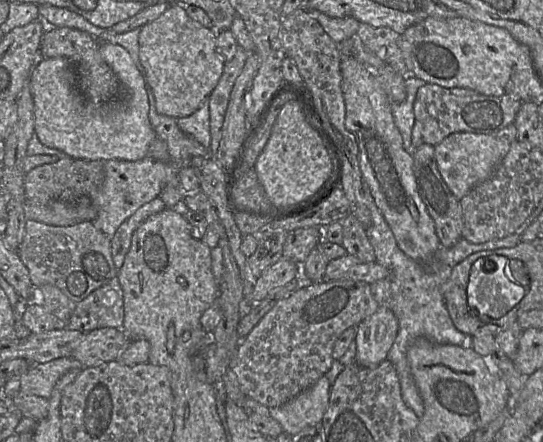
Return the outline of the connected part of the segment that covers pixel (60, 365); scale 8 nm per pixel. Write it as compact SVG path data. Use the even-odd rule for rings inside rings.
M68 356L46 363L32 364L20 378L20 391L49 399L56 382L68 371L84 367L81 362Z

